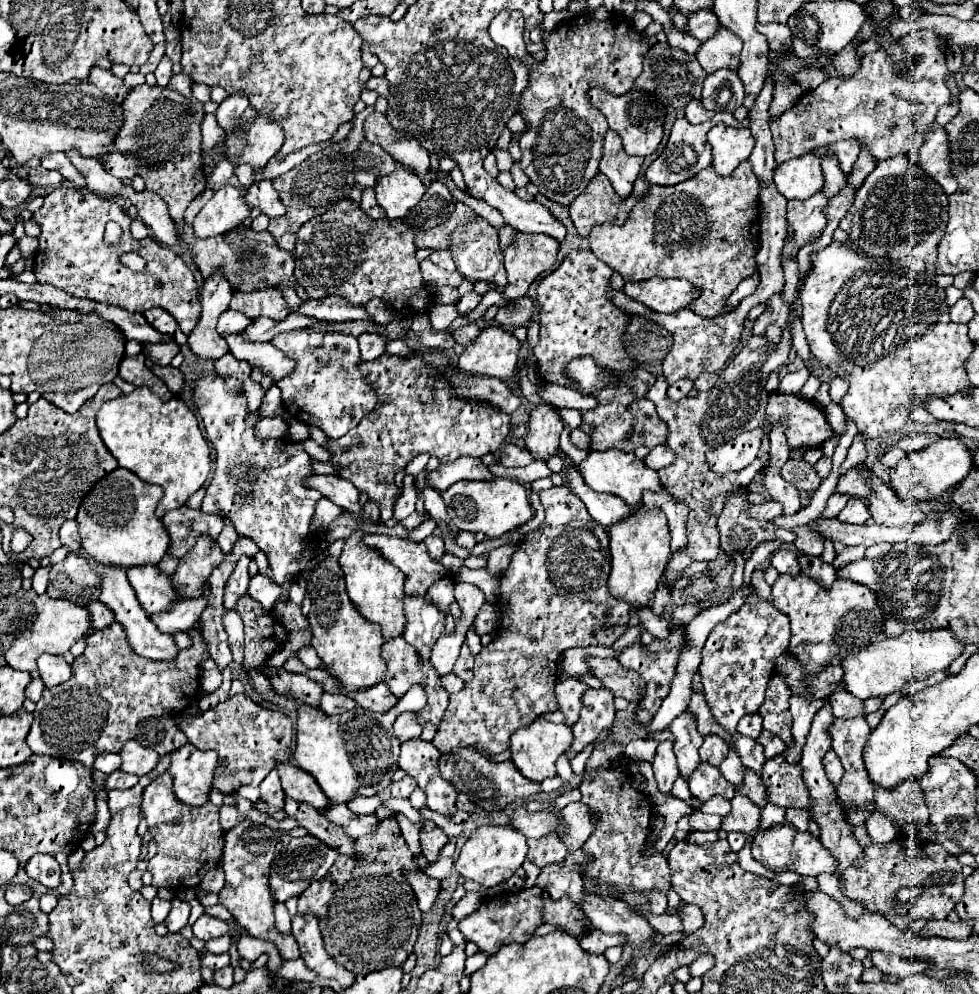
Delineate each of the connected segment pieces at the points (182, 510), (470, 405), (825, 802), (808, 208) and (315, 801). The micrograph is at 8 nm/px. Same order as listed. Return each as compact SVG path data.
M184 504L176 510L168 510L162 516L162 524L170 536L168 554L182 558L192 548L192 542L196 542L196 534L208 534L216 540L216 534L220 534L224 520L220 512L206 514L200 508L188 508Z
M412 350L408 356L382 354L364 364L364 380L376 390L376 406L356 428L342 438L328 438L328 464L338 470L338 476L350 480L368 500L376 502L382 520L392 518L392 506L398 494L394 484L396 472L418 454L438 456L440 462L452 462L460 456L484 456L496 452L510 434L510 416L490 402L456 398L446 386L446 376L440 368L452 368L452 360L438 350Z
M826 698L826 704L816 712L814 720L812 720L812 726L810 726L810 732L808 732L808 740L806 740L806 746L804 746L804 752L802 752L802 758L800 758L800 764L802 764L802 770L804 770L804 782L808 784L810 788L810 794L812 794L812 812L814 812L814 820L820 824L820 842L824 844L826 850L830 850L830 854L836 858L838 866L836 866L836 876L840 876L848 866L856 866L856 862L864 856L864 850L862 846L856 842L856 838L852 836L852 828L846 826L846 818L842 814L842 806L838 804L838 798L834 796L834 790L826 778L826 772L824 772L824 766L822 766L822 758L824 754L828 752L828 748L832 746L832 738L828 736L828 728L834 724L834 714L832 714L832 706L830 706L830 698Z
M818 190L806 200L788 200L786 226L792 236L786 236L782 248L782 260L794 258L802 246L812 244L816 242L816 238L820 238L822 230L828 224L824 212L826 206L828 206L828 198L824 190Z
M278 764L276 768L278 768L282 788L288 798L294 798L298 802L306 802L318 810L330 804L328 796L320 790L320 786L312 778L312 774L300 770L298 766L292 766L292 764Z

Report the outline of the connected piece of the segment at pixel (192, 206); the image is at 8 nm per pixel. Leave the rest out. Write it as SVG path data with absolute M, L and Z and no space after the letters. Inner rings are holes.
M206 188L206 190L204 190L200 196L198 196L198 198L194 198L194 200L188 204L186 214L184 214L184 224L186 224L186 226L190 226L190 224L192 224L194 216L196 216L196 214L200 212L200 208L202 208L202 206L204 206L204 204L206 204L210 198L212 198L212 194L214 194L214 192Z

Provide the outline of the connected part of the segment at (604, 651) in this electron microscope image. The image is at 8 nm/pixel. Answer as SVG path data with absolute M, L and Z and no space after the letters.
M588 646L588 648L570 648L560 656L560 668L564 676L576 674L576 676L588 676L592 674L592 668L588 666L588 658L598 656L598 658L614 658L616 652L614 648L596 648L596 646Z

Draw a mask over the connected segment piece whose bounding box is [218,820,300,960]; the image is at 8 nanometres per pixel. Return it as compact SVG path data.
M244 820L238 826L226 830L224 840L226 840L226 846L222 856L222 868L226 872L226 884L218 892L220 902L228 908L234 920L250 936L274 942L284 960L298 958L300 952L298 952L296 940L290 934L280 934L274 928L274 898L268 888L268 874L274 858L274 844L276 844L272 828L268 828L266 824L254 824L250 820Z

